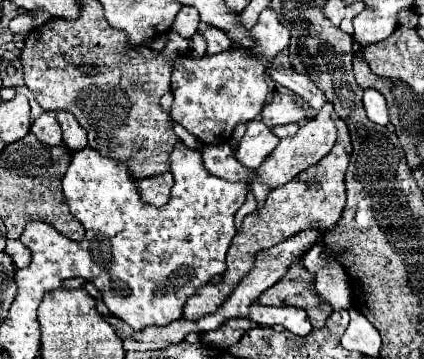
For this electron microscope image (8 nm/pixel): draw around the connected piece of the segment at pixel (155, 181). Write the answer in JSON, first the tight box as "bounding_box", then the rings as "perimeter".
{"bounding_box":[137,172,173,206],"perimeter":[[[165,172],[159,176],[151,176],[151,178],[143,178],[137,180],[139,192],[141,192],[141,200],[153,206],[163,206],[169,200],[171,194],[171,186],[173,186],[173,174]]]}

